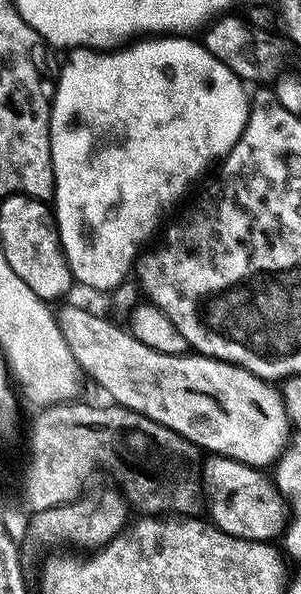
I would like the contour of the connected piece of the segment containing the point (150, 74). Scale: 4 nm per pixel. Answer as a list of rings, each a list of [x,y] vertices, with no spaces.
[[[160,35],[155,39],[140,39],[127,47],[115,51],[98,49],[74,49],[67,54],[64,66],[60,69],[60,78],[54,81],[52,93],[52,114],[50,115],[50,151],[56,180],[54,212],[56,226],[60,232],[60,241],[64,245],[64,254],[72,272],[73,282],[85,285],[88,289],[105,289],[111,291],[124,282],[133,268],[134,259],[142,253],[140,244],[155,231],[161,228],[165,220],[164,212],[183,195],[191,181],[196,181],[208,168],[219,162],[232,150],[234,143],[246,127],[250,108],[250,93],[247,93],[245,82],[226,63],[218,63],[210,51],[199,41],[192,41],[188,35]]]

